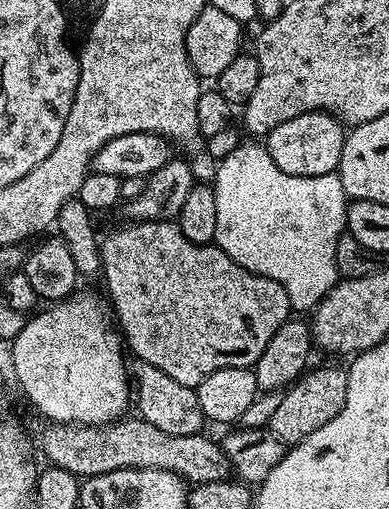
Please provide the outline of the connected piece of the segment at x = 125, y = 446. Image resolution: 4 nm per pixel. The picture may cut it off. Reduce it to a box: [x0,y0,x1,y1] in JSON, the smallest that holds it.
[36,415,231,486]

